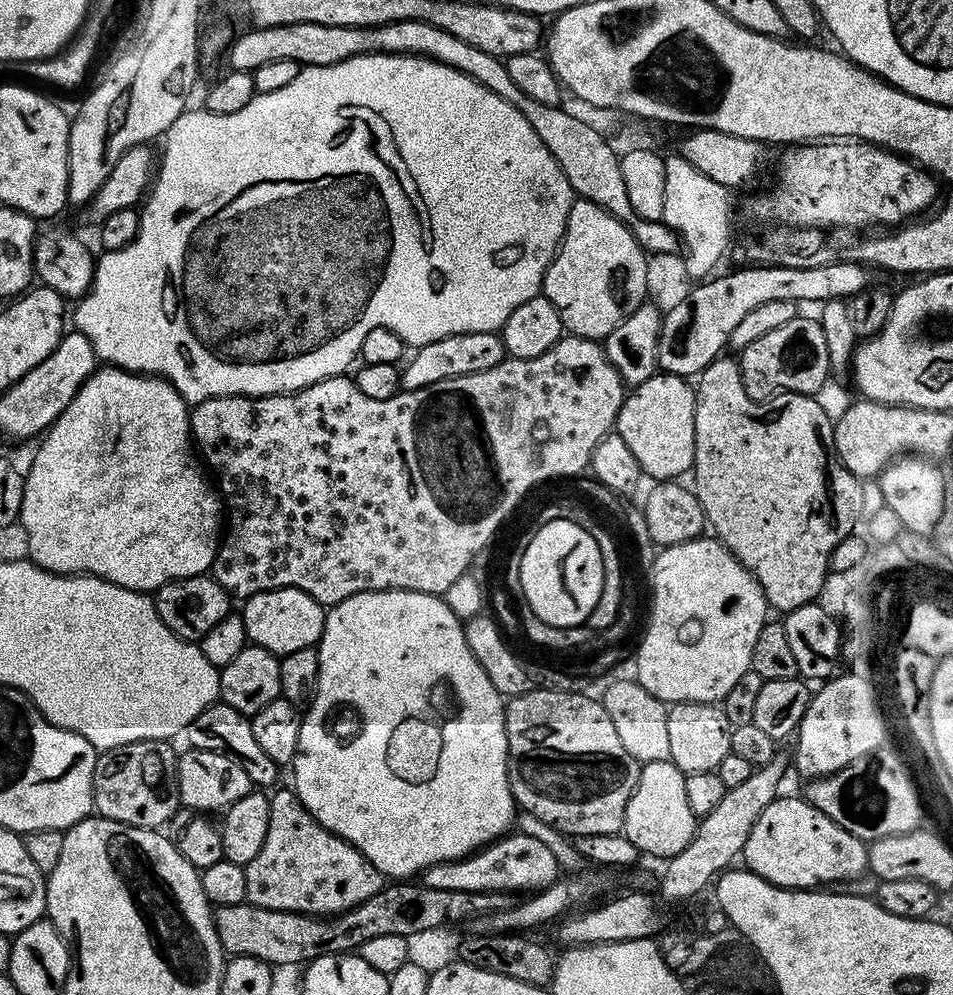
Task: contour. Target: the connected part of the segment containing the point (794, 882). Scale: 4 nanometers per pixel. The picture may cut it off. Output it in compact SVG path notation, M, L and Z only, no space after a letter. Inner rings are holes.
M781 795L773 804L766 806L766 810L762 810L762 818L754 822L754 830L750 830L750 838L746 838L742 860L749 872L756 872L779 888L816 890L821 886L839 885L836 884L839 880L852 880L855 876L865 875L868 849L865 841L850 834L850 830L842 830L838 822L826 818L826 814L809 804L807 799Z

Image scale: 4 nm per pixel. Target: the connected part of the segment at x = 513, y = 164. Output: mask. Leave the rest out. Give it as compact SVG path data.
M379 52L373 56L355 56L334 66L301 67L294 82L289 82L282 86L282 90L274 90L265 96L257 94L250 102L250 106L242 106L238 114L192 111L185 110L162 137L164 157L161 160L159 157L158 171L155 173L150 195L143 201L136 237L125 248L104 252L102 258L96 260L96 277L92 279L92 287L75 305L76 313L73 316L71 313L71 323L72 320L76 323L73 324L75 331L88 339L90 346L96 351L97 361L114 368L124 368L127 372L139 372L169 380L174 390L178 390L178 394L189 406L195 406L215 396L279 396L285 392L297 392L300 388L316 384L319 380L347 373L347 368L353 367L352 359L355 361L359 357L366 334L370 334L370 330L375 328L394 330L394 334L398 334L398 338L402 338L405 345L417 349L430 342L438 342L438 338L446 338L450 334L500 332L506 318L510 318L510 314L514 314L514 310L518 310L522 302L530 302L530 298L541 295L546 270L552 265L552 257L556 255L560 241L564 238L574 193L570 182L566 182L566 174L562 174L562 166L558 166L554 154L550 154L550 150L542 146L542 138L534 134L534 126L530 126L530 122L526 122L526 118L522 118L520 111L510 102L506 102L506 98L498 98L498 94L486 90L486 86L482 86L474 78L450 66L439 64L437 60L427 60L425 56L395 56Z

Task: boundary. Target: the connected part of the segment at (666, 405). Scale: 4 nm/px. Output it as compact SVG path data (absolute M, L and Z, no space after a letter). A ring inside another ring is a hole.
M657 374L625 395L614 432L626 442L645 477L653 476L651 479L656 482L680 478L687 468L689 471L693 467L695 409L693 385L683 376Z

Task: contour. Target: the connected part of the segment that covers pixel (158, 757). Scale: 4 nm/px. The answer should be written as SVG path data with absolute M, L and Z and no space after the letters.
M139 740L138 742L130 742L126 746L118 746L117 748L109 748L101 751L96 758L94 766L94 794L92 795L92 803L95 811L101 816L105 816L107 820L114 822L122 822L130 826L138 826L139 828L154 828L157 830L163 829L164 823L175 814L176 808L181 807L180 795L178 794L178 786L176 785L176 761L178 759L177 749L172 749L173 745L167 740Z

